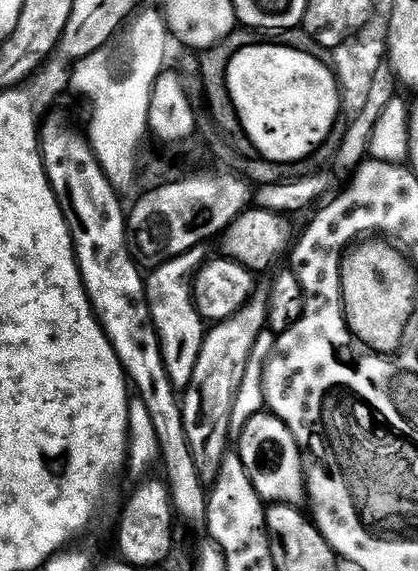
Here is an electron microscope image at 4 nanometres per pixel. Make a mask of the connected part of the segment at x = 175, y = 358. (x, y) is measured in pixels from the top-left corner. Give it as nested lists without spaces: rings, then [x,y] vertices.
[[[206,245],[195,246],[189,252],[154,267],[145,278],[151,323],[155,325],[159,337],[165,372],[169,374],[169,380],[176,392],[183,392],[191,385],[198,357],[201,356],[205,337],[205,319],[200,316],[195,306],[193,283],[203,263],[208,261],[207,249]]]

